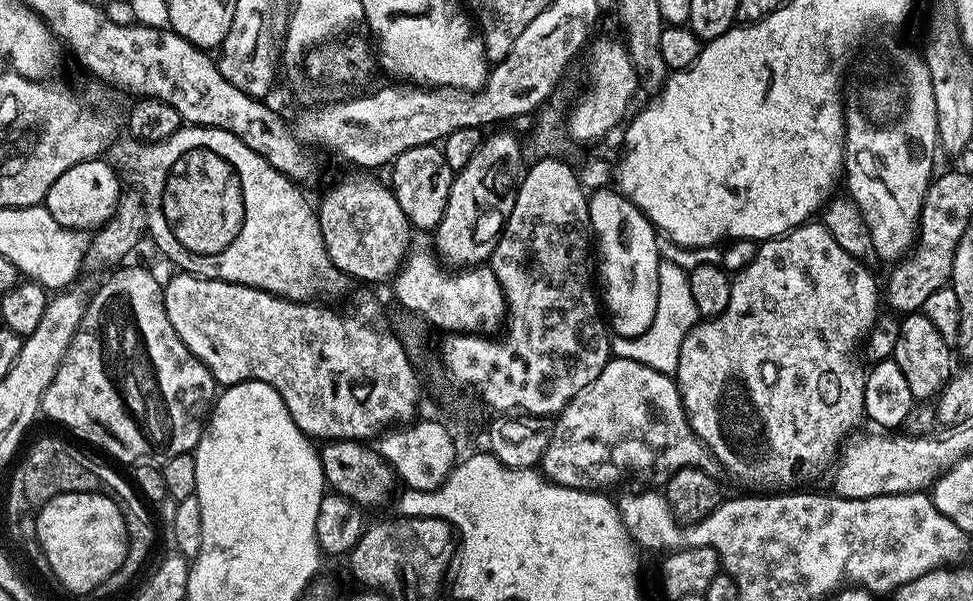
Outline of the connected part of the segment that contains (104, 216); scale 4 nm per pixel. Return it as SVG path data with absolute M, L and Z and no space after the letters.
M93 158L78 162L78 166L70 166L70 170L66 170L66 174L62 174L62 178L58 178L54 186L50 186L46 207L48 213L63 228L95 230L116 213L116 204L119 203L121 195L121 178L115 167L107 159L104 161Z

